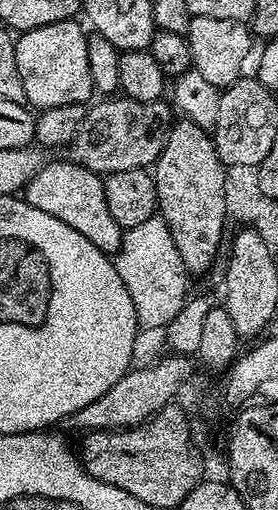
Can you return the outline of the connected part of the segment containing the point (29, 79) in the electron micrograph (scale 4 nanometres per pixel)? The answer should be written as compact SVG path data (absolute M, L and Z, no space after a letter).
M76 19L54 21L54 25L30 29L16 39L18 74L22 77L22 89L26 89L29 108L45 111L58 105L87 104L93 98L90 61L86 58L88 35L78 24Z

